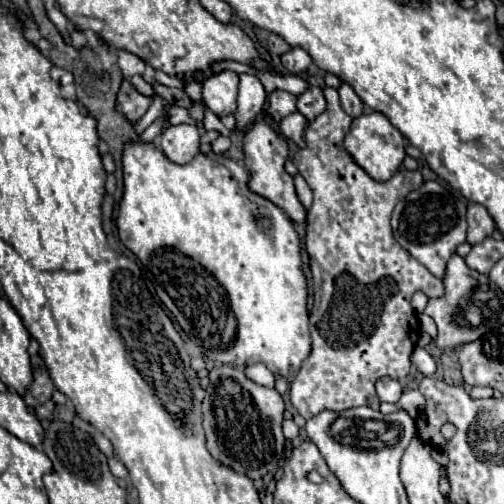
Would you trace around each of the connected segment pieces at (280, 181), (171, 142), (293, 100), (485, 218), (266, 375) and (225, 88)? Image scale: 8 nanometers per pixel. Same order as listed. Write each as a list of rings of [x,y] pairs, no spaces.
[[[259,118],[251,124],[251,128],[245,130],[243,134],[243,154],[245,154],[245,166],[249,168],[249,190],[271,200],[275,206],[279,206],[295,224],[307,224],[307,210],[297,198],[293,178],[285,172],[283,164],[289,156],[289,146],[285,136],[277,134],[273,124],[267,118]]]
[[[191,124],[171,126],[159,140],[163,154],[175,164],[187,164],[199,152],[199,130]]]
[[[273,90],[269,94],[269,108],[267,114],[273,122],[281,122],[287,114],[297,112],[297,96],[289,94],[285,90]]]
[[[469,204],[467,224],[469,224],[469,230],[467,230],[467,242],[469,244],[479,244],[487,236],[491,236],[495,230],[493,218],[489,216],[487,208],[481,204]]]
[[[253,364],[253,366],[249,366],[245,370],[245,374],[255,384],[261,384],[261,386],[267,386],[267,388],[273,388],[275,386],[275,376],[271,374],[269,368],[265,368],[265,364]]]
[[[223,70],[203,82],[203,102],[217,116],[235,112],[237,88],[239,88],[239,76],[231,70]]]

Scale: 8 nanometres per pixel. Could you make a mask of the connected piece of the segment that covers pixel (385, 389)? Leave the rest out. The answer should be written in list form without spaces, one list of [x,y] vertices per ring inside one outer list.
[[[383,378],[383,380],[377,382],[377,396],[379,396],[379,400],[395,404],[401,398],[401,394],[403,394],[403,388],[401,388],[401,384],[397,380]]]

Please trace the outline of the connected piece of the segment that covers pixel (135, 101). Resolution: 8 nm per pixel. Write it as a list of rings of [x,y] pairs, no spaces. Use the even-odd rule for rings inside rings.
[[[125,80],[125,84],[121,84],[121,92],[117,94],[117,112],[121,112],[121,116],[129,122],[137,122],[147,112],[151,102],[153,96],[141,94],[129,80]]]

